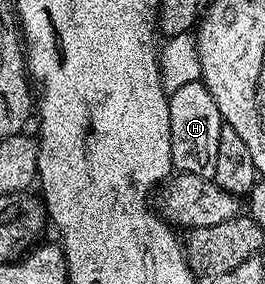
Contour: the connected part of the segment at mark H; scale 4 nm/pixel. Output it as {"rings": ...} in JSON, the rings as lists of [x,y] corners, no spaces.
{"rings":[[[200,80],[174,90],[168,98],[170,106],[170,142],[172,162],[179,171],[198,174],[207,180],[213,179],[218,162],[218,142],[222,121],[220,111],[210,94],[210,90]]]}

